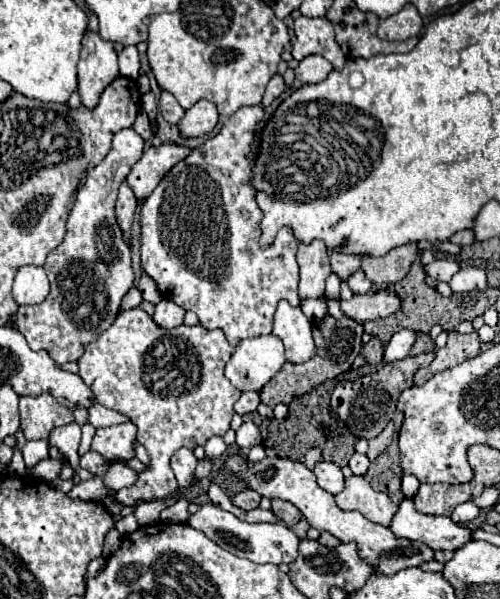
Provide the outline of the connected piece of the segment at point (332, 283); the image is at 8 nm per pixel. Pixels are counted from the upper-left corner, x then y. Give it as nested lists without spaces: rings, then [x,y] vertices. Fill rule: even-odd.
[[[331,273],[329,279],[327,279],[327,289],[325,289],[325,297],[333,297],[333,299],[339,299],[339,285],[341,285],[341,279]]]

